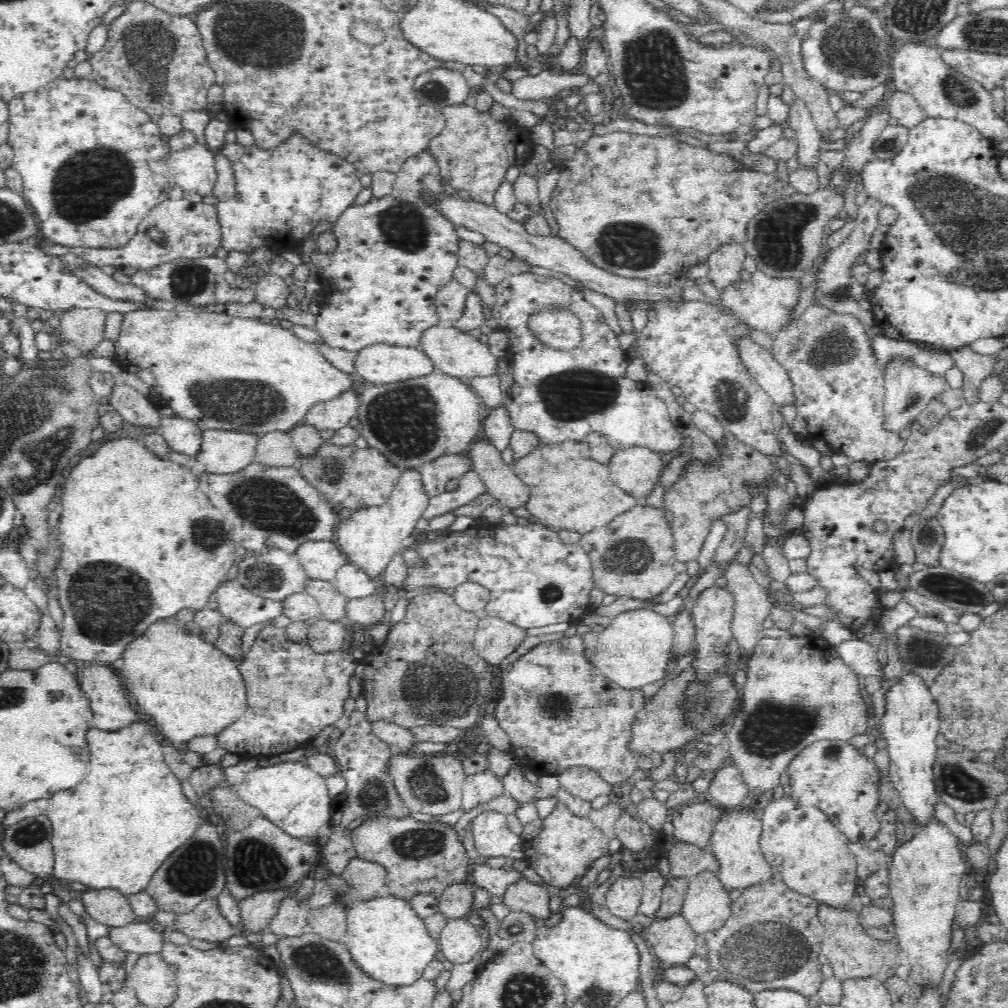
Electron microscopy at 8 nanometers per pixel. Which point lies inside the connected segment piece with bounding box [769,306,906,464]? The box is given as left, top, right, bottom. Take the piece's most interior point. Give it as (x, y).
(844, 408)

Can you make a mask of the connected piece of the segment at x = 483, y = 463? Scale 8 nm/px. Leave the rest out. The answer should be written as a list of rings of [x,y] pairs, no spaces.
[[[491,439],[473,440],[466,454],[472,459],[474,471],[479,474],[487,488],[504,511],[523,506],[529,490],[513,471],[512,465],[505,464],[501,452]]]

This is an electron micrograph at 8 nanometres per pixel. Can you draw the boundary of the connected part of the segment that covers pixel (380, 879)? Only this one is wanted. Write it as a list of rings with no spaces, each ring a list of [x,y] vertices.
[[[351,858],[346,864],[341,878],[350,885],[348,892],[344,893],[342,903],[350,904],[360,899],[380,896],[379,891],[386,887],[386,870],[378,864]]]

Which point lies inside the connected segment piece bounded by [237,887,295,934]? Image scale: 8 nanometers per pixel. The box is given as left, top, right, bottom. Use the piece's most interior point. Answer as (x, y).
(256, 910)

